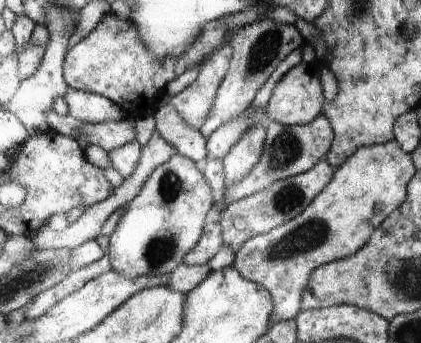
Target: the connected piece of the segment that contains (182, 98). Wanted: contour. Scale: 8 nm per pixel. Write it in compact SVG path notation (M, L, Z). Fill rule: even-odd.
M229 42L219 47L199 67L196 81L171 97L163 97L160 107L173 106L191 127L199 130L210 115L218 87L229 71L233 53Z

